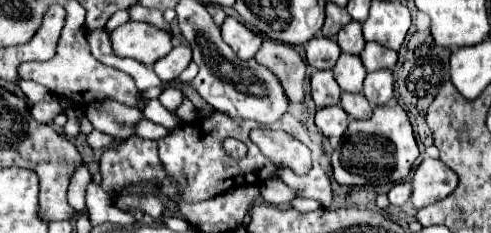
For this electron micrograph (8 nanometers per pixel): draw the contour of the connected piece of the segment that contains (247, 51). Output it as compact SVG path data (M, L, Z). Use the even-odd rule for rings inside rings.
M227 16L223 26L223 40L233 48L233 52L241 58L241 60L249 60L257 54L263 38L259 34L255 34L253 30L249 30L247 26L243 26L241 22L237 22L235 18Z

